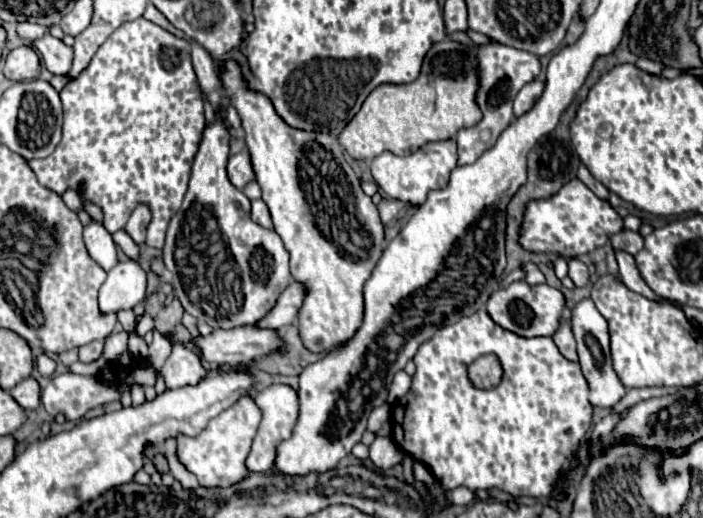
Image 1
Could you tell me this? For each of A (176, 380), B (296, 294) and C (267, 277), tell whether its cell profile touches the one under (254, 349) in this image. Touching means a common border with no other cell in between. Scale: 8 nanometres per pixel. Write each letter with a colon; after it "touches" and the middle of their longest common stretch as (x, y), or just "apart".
A: touches (198, 353)
B: touches (267, 328)
C: touches (234, 326)

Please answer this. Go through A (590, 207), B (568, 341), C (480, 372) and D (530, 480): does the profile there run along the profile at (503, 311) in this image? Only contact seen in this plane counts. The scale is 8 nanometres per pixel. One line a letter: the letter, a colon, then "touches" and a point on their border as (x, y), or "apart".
A: apart
B: touches (558, 326)
C: apart
D: touches (511, 330)

